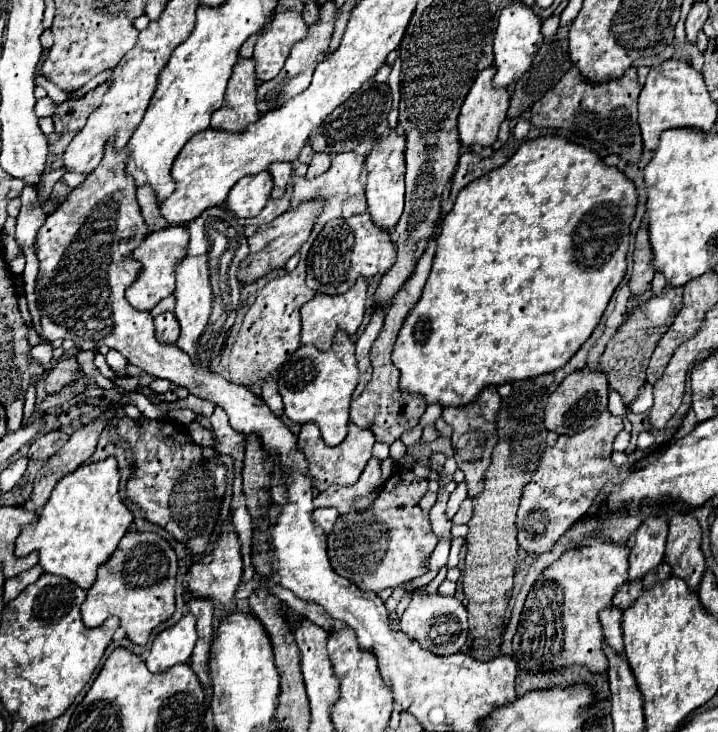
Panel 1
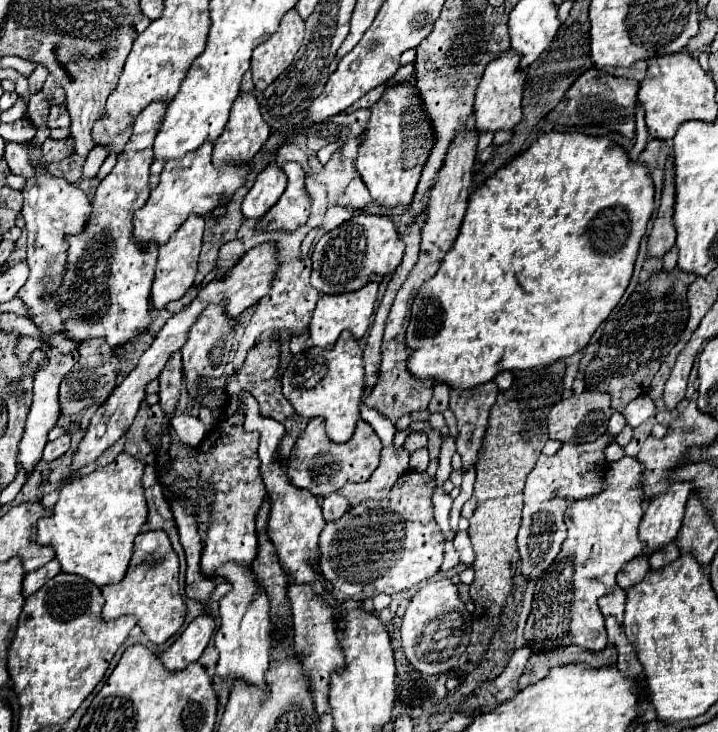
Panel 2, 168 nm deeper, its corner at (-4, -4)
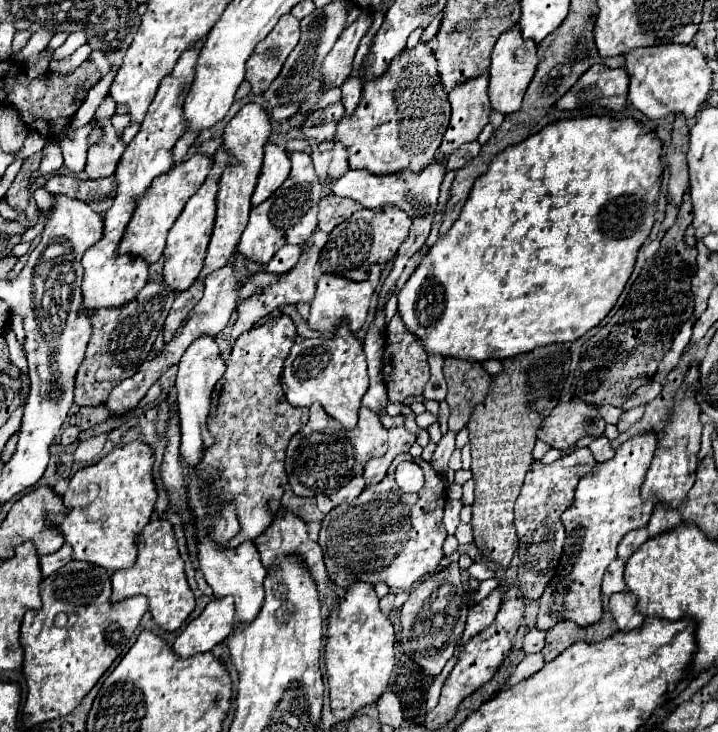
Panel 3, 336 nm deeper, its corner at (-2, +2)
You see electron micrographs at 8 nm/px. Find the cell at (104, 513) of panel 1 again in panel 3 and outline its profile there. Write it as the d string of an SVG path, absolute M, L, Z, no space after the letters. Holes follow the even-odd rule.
M130 442L126 446L116 446L100 462L86 466L72 476L68 490L62 496L66 514L62 518L48 518L74 548L74 560L92 562L112 572L134 566L138 556L136 536L148 524L158 498L152 466L154 450L144 442Z

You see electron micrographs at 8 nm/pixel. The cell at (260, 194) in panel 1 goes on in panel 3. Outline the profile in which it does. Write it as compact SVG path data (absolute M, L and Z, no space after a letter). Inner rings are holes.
M268 142L264 146L264 166L262 166L254 196L252 196L252 204L258 206L266 198L270 198L270 194L288 178L288 174L290 174L288 152L282 146Z

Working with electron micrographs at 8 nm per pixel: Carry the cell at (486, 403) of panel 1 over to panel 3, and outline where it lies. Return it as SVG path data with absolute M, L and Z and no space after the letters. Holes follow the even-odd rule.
M458 358L444 360L444 378L448 382L446 402L450 406L450 430L458 432L470 420L472 406L484 400L492 376L478 364Z

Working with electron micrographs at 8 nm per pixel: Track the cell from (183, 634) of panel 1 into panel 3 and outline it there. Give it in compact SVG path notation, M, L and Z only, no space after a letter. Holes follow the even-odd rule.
M234 598L212 600L198 618L194 618L174 642L174 652L178 656L194 656L200 652L210 652L216 644L224 642L234 628Z

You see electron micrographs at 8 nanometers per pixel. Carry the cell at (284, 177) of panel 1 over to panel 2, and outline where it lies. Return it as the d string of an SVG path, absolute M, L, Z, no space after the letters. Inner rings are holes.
M286 162L282 170L288 176L288 188L282 194L282 198L270 208L270 212L266 212L266 216L260 220L260 228L294 230L308 218L310 198L304 190L304 170L298 162Z

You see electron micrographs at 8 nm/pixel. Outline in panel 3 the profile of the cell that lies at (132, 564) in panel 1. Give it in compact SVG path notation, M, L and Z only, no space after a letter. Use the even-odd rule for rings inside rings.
M152 520L138 536L138 560L132 568L116 570L112 574L112 602L124 600L134 594L144 594L150 600L150 612L156 624L164 630L178 630L194 612L194 594L184 574L184 560L178 552L174 526L170 520Z

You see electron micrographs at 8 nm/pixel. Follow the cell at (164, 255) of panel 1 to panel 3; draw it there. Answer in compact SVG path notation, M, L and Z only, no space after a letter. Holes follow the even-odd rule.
M222 146L216 150L212 160L214 160L214 164L212 164L212 170L210 170L206 182L188 200L184 212L180 214L180 218L174 222L172 230L168 232L168 244L166 244L166 250L164 250L164 282L168 282L168 286L172 286L176 292L182 292L184 288L188 288L198 278L198 274L202 270L202 264L204 264L204 258L206 258L206 248L208 248L212 228L214 228L214 220L216 220L218 182L222 178L224 168L236 162L226 152L226 148L222 148Z

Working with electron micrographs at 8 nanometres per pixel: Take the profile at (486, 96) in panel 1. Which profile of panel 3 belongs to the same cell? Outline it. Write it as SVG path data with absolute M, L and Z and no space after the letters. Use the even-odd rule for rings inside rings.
M516 24L508 32L504 32L502 38L494 46L492 64L490 64L490 104L492 104L492 108L502 114L520 110L524 92L536 72L536 66L538 66L536 42L524 40L520 36L520 24Z

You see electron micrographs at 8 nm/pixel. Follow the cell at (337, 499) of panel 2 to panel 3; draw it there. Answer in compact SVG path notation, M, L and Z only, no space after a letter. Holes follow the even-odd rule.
M358 476L358 478L354 478L350 484L346 484L344 488L340 488L336 494L332 494L332 496L330 496L330 500L332 500L334 504L348 502L348 500L352 500L352 498L358 498L358 496L360 496L360 492L362 492L364 488L366 488L364 478L362 478L362 476Z

